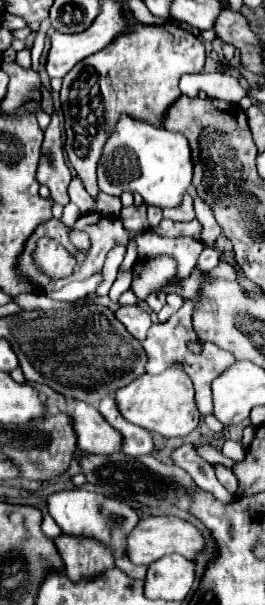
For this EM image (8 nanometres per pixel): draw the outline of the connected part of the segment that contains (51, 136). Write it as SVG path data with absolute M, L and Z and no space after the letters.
M52 115L52 123L46 131L46 141L42 143L42 159L36 171L36 179L40 185L46 185L50 189L54 201L62 205L70 201L66 189L72 181L72 171L68 169L62 153L62 132L60 120L56 115Z

